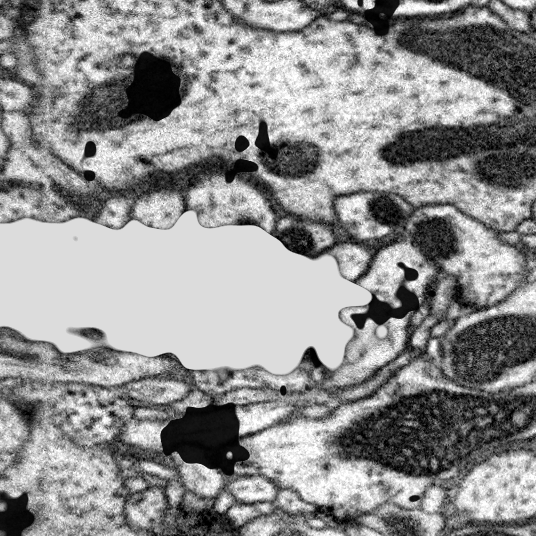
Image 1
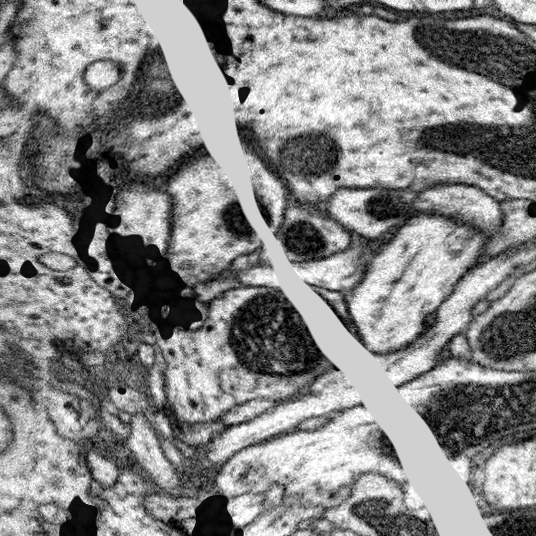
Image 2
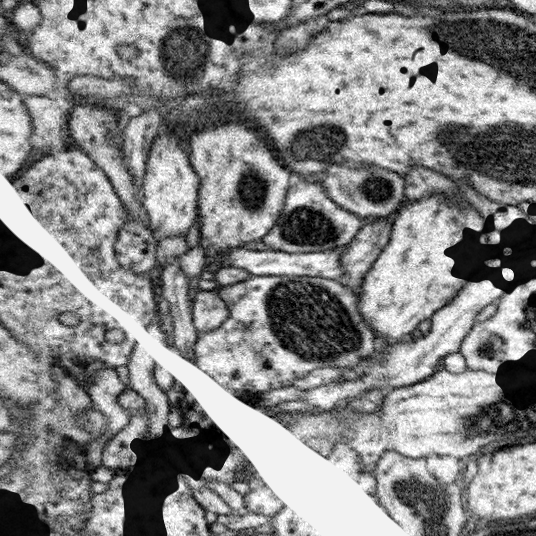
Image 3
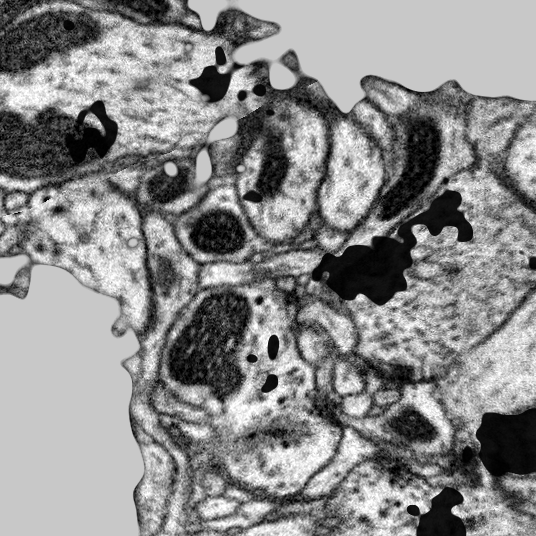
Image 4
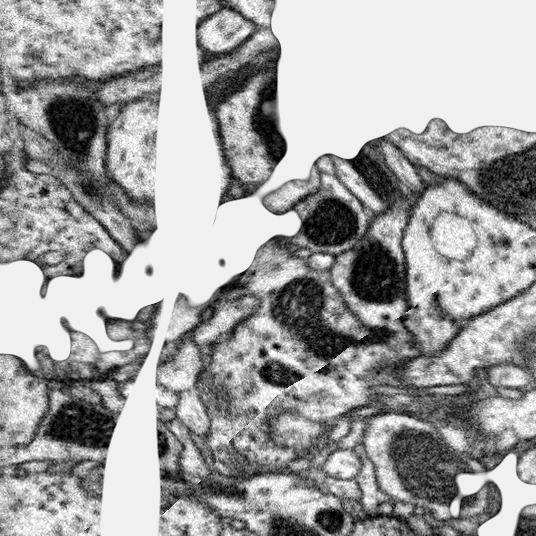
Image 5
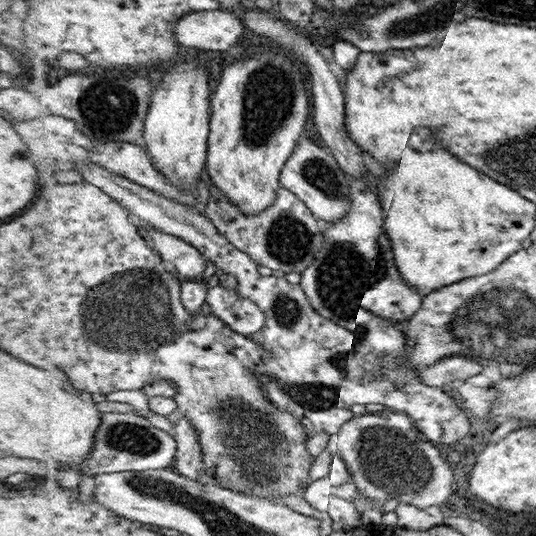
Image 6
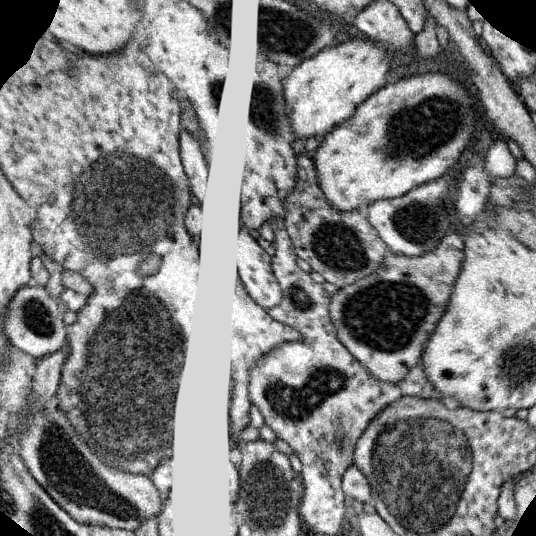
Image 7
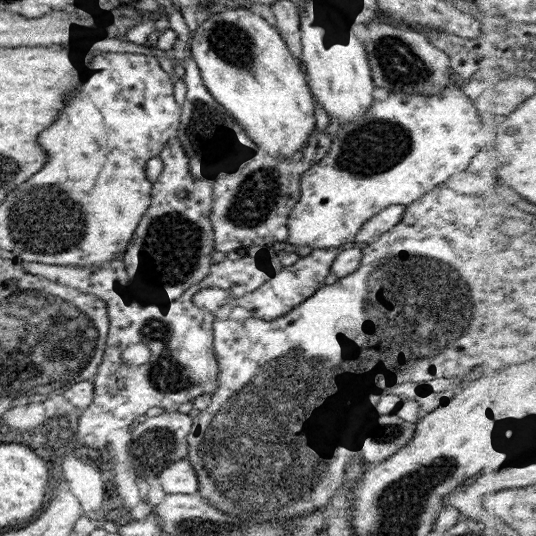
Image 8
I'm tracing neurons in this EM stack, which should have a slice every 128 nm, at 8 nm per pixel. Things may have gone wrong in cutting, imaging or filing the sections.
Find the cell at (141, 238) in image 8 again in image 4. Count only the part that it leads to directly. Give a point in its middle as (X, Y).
(172, 276)

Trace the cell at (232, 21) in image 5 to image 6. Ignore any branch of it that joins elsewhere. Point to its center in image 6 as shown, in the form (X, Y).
(218, 30)

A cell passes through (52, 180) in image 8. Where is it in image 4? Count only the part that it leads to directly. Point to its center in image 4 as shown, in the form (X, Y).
(90, 240)

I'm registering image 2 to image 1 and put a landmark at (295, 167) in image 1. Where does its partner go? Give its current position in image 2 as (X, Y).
(304, 167)

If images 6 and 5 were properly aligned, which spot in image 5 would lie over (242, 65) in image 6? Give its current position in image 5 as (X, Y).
(249, 60)

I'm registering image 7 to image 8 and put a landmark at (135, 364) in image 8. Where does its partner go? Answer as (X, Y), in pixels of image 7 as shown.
(334, 427)

